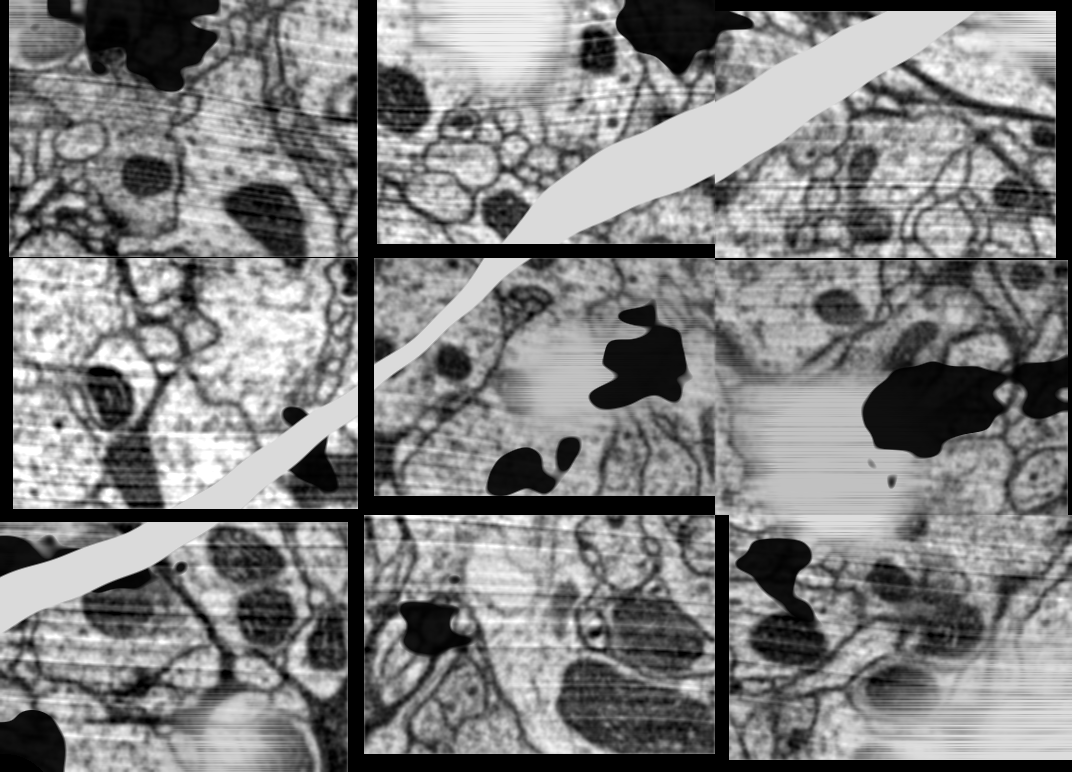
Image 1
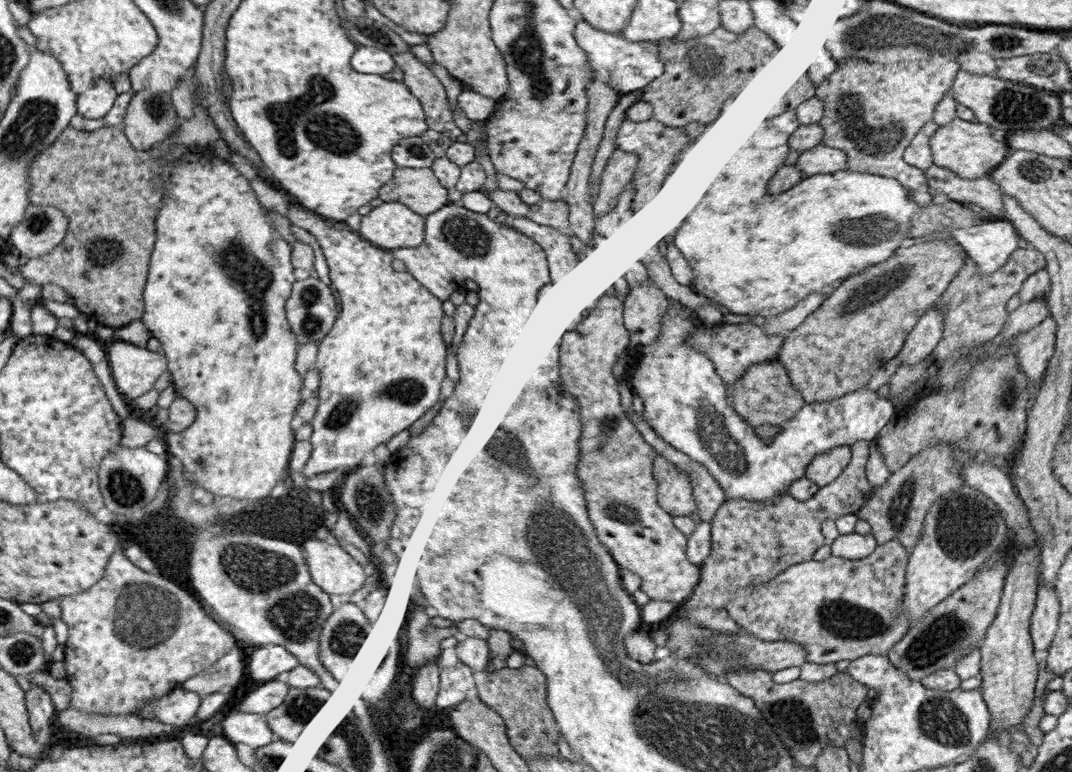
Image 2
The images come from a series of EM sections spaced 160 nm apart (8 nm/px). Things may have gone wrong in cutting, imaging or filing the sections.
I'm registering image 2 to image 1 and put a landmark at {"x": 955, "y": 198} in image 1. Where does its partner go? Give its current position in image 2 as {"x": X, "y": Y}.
{"x": 949, "y": 110}

